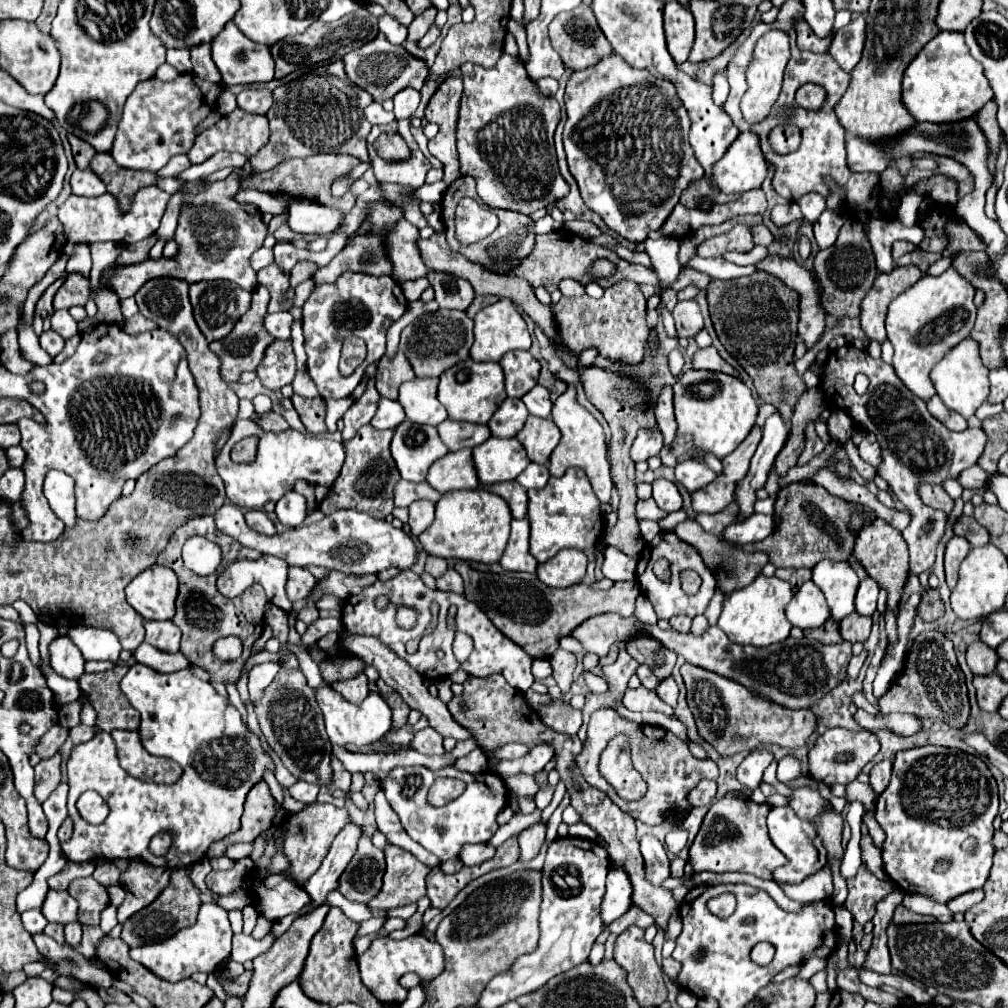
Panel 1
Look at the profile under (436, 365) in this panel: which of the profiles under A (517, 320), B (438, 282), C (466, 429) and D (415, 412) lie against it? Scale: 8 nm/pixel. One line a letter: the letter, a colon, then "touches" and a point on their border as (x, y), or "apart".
A: touches (473, 337)
B: touches (452, 309)
C: apart
D: touches (426, 377)

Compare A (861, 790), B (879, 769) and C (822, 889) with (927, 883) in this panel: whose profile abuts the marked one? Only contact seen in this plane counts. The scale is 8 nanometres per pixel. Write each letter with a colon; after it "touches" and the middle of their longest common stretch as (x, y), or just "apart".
A: touches (876, 803)
B: touches (889, 779)
C: apart

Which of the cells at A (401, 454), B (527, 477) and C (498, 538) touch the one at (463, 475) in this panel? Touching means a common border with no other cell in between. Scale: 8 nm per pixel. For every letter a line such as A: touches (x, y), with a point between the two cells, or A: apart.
A: touches (435, 461)
B: apart
C: touches (460, 489)

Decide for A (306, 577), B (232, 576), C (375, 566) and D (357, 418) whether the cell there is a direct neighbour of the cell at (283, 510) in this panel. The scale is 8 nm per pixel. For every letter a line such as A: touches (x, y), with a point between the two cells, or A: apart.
A: apart
B: apart
C: touches (296, 527)
D: apart

